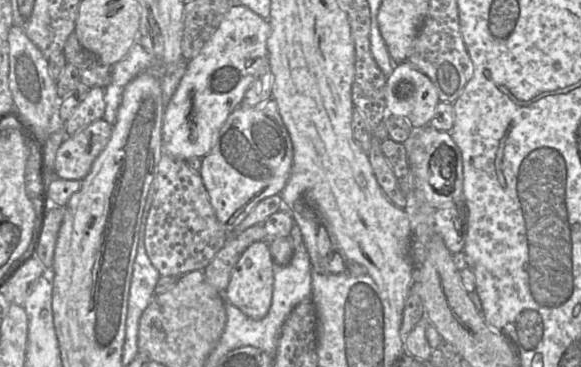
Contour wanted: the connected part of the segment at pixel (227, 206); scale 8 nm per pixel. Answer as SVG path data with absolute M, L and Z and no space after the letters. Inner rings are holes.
M274 99L262 106L238 106L220 128L210 152L204 156L200 176L218 222L233 233L263 199L279 195L292 169L293 144Z

